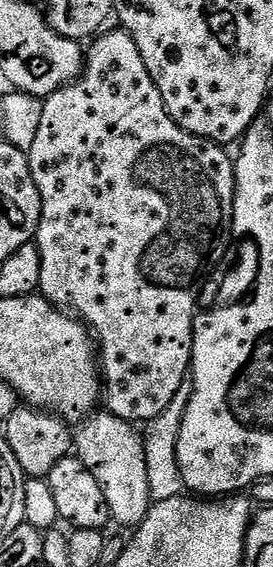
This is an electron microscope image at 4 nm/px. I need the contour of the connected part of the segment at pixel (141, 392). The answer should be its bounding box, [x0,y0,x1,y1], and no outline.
[28,28,234,424]

